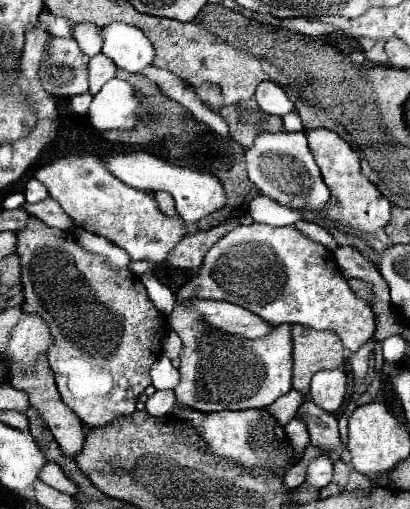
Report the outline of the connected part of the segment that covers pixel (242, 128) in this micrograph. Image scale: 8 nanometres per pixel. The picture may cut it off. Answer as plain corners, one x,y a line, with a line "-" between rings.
240,101
236,105
228,105
220,109
220,115
230,127
230,135
234,141
238,141
244,149
254,145
254,139
262,131
278,133
284,129
284,123
276,115
266,115
260,109
256,109
256,101

